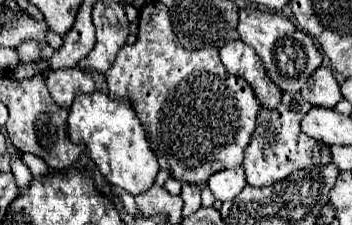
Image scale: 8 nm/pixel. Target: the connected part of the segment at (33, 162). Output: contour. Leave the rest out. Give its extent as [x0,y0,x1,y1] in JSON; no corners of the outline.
[21,154,51,180]

